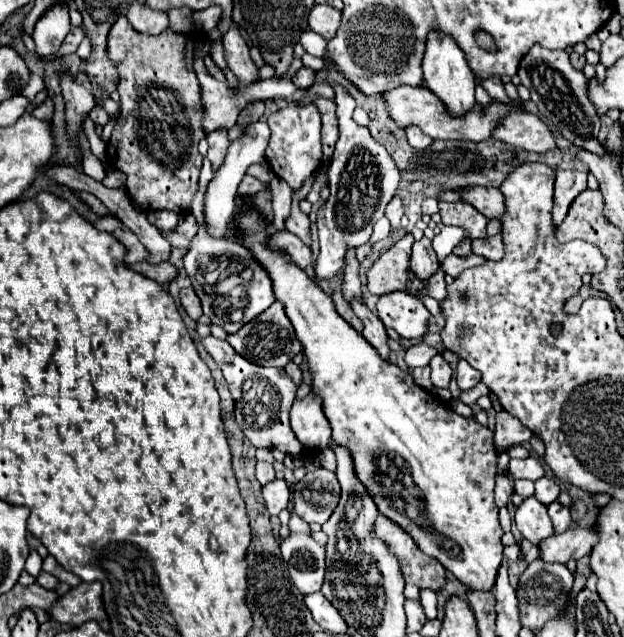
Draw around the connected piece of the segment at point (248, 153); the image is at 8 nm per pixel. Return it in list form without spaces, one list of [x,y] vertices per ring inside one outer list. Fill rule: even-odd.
[[[253,123],[253,125],[249,125],[243,131],[243,135],[239,139],[235,139],[229,145],[227,157],[225,157],[221,169],[213,175],[213,179],[211,179],[211,183],[207,187],[207,193],[205,193],[207,231],[213,237],[225,237],[225,233],[227,233],[227,221],[233,215],[233,209],[235,209],[235,193],[237,193],[237,187],[239,187],[241,179],[245,177],[245,171],[247,171],[249,165],[265,161],[265,147],[267,147],[267,143],[269,143],[269,127],[267,127],[267,123]]]

